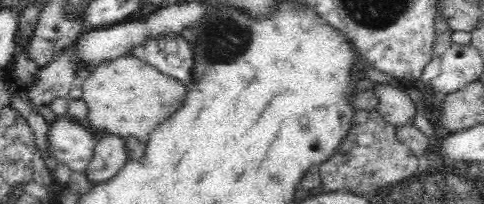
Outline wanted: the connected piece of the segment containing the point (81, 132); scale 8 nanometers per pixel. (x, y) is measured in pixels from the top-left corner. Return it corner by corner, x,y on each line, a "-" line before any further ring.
55,117
49,123
47,141
48,151
58,163
79,172
90,165
97,142
86,128
65,117

